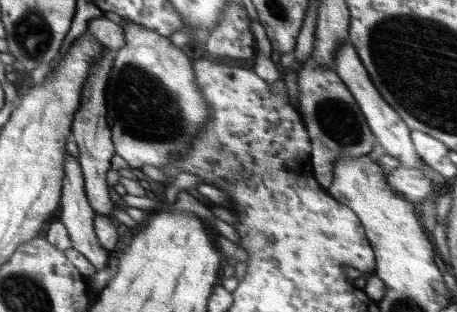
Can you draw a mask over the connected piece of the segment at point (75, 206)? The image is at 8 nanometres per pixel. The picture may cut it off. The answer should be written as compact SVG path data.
M66 151L63 168L65 174L64 179L62 180L62 195L60 200L62 215L60 221L67 227L72 247L74 247L76 251L82 253L97 270L104 269L108 266L108 258L111 253L101 246L101 243L95 234L94 218L96 213L86 197L85 181L81 165L79 164L79 158L68 155L68 152Z

